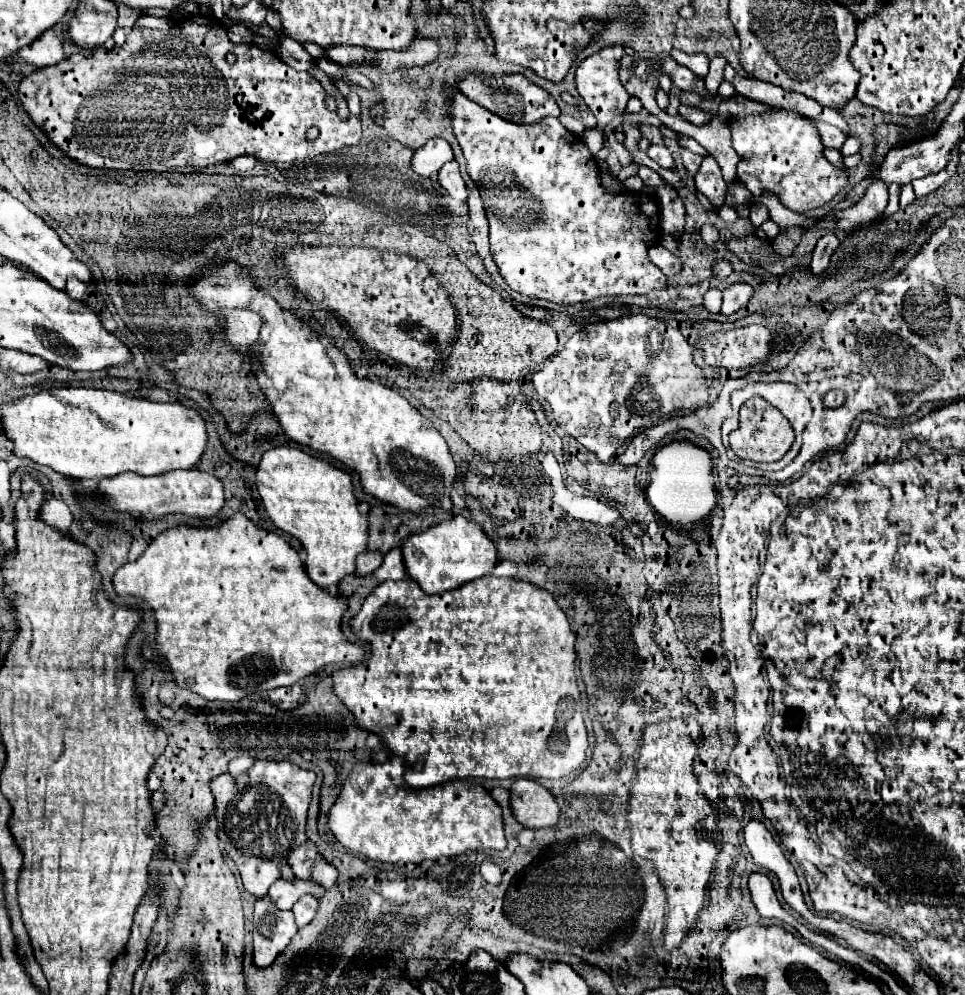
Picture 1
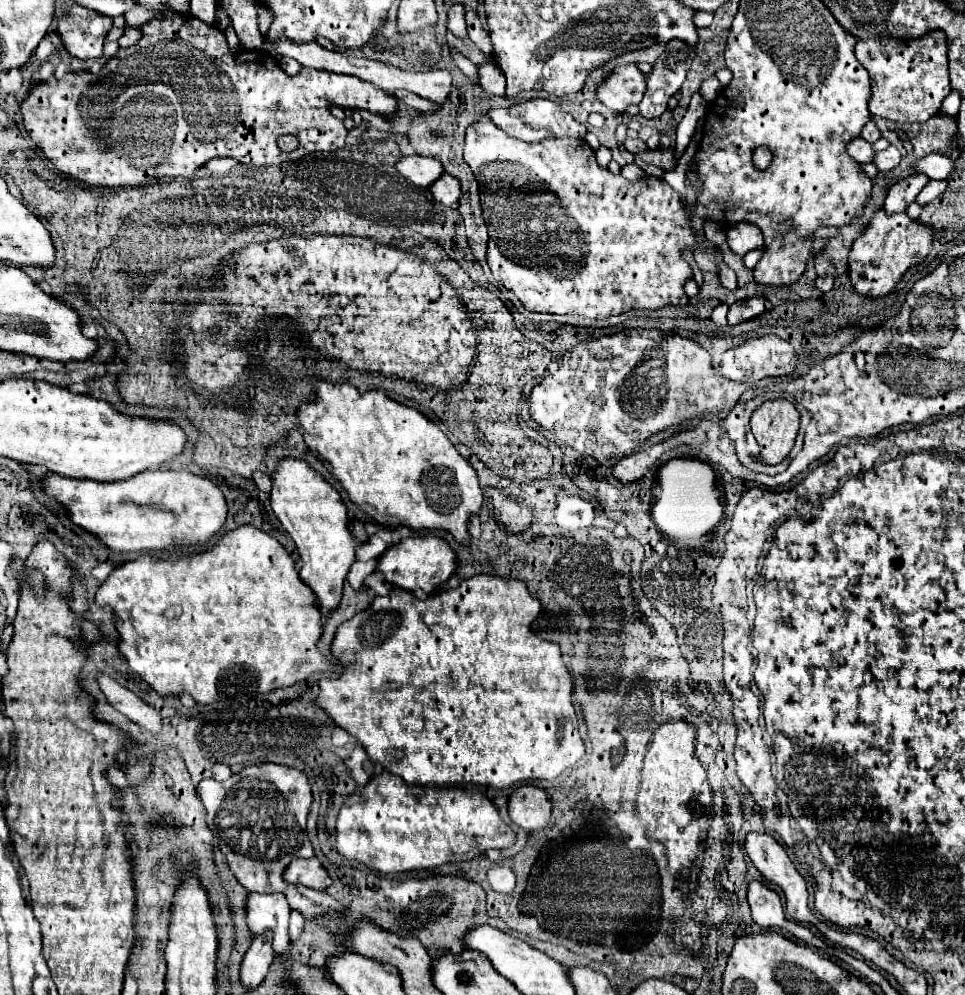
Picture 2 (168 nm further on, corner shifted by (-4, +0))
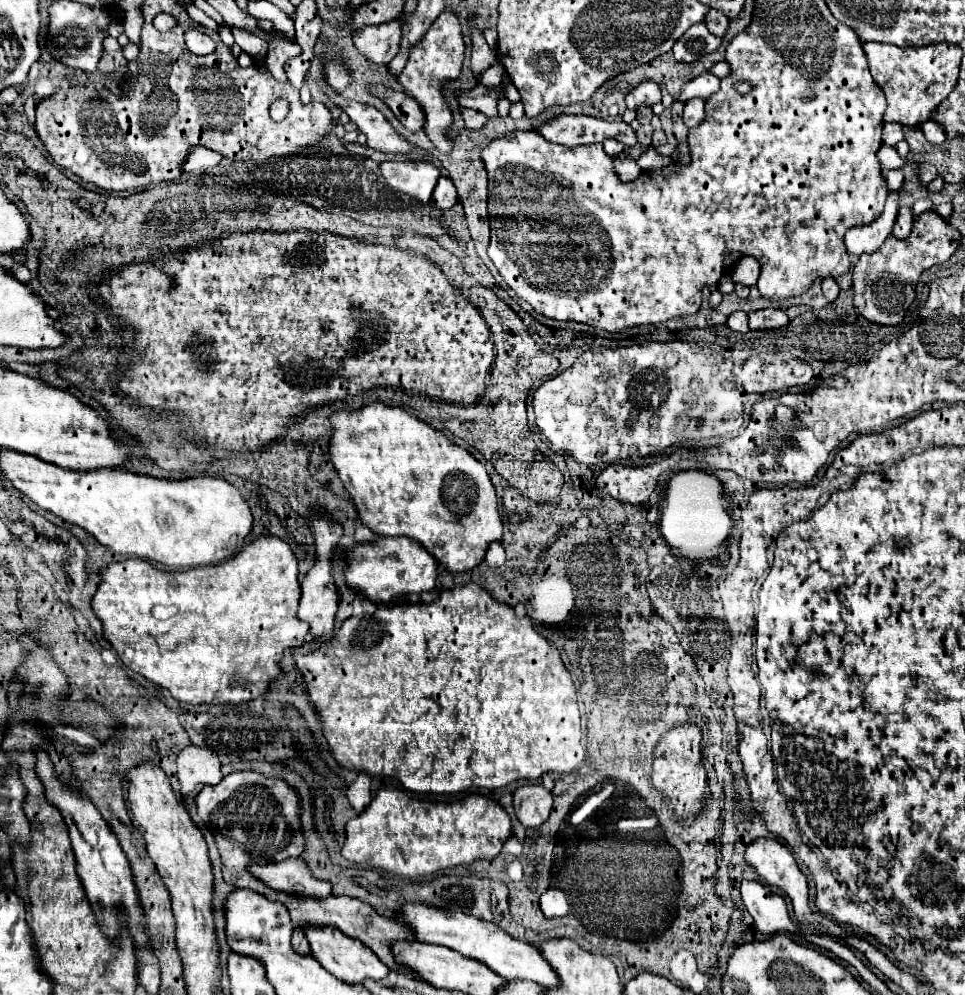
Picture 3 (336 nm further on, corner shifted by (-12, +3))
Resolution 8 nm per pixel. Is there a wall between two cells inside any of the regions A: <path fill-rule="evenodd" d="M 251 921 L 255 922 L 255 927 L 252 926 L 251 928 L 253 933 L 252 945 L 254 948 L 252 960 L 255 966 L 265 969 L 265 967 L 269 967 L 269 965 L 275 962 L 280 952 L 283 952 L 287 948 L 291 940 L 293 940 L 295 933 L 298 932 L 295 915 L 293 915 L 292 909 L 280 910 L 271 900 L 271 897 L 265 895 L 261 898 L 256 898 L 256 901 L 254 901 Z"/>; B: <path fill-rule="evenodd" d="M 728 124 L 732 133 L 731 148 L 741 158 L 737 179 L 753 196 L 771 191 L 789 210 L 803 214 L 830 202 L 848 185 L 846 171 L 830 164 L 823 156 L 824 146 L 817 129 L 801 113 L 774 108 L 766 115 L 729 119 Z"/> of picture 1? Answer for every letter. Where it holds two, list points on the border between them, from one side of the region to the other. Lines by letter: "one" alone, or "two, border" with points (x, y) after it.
A: one
B: one

